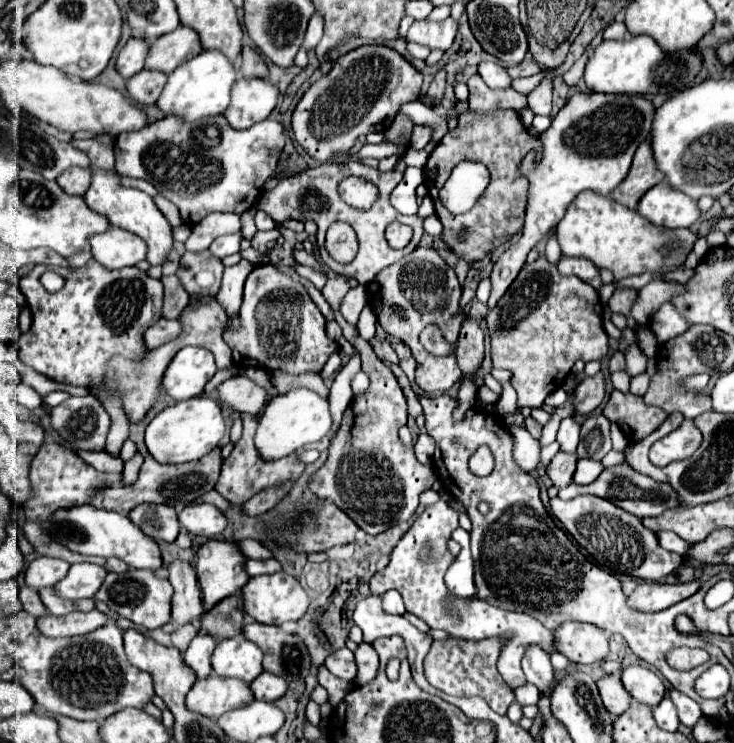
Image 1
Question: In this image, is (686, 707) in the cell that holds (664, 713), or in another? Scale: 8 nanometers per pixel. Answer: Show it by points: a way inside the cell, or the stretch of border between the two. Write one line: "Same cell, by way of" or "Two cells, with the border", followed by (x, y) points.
Two cells, with the border (666, 696), (668, 696), (668, 700), (672, 701), (672, 704), (675, 704), (676, 712), (679, 716), (680, 723)

